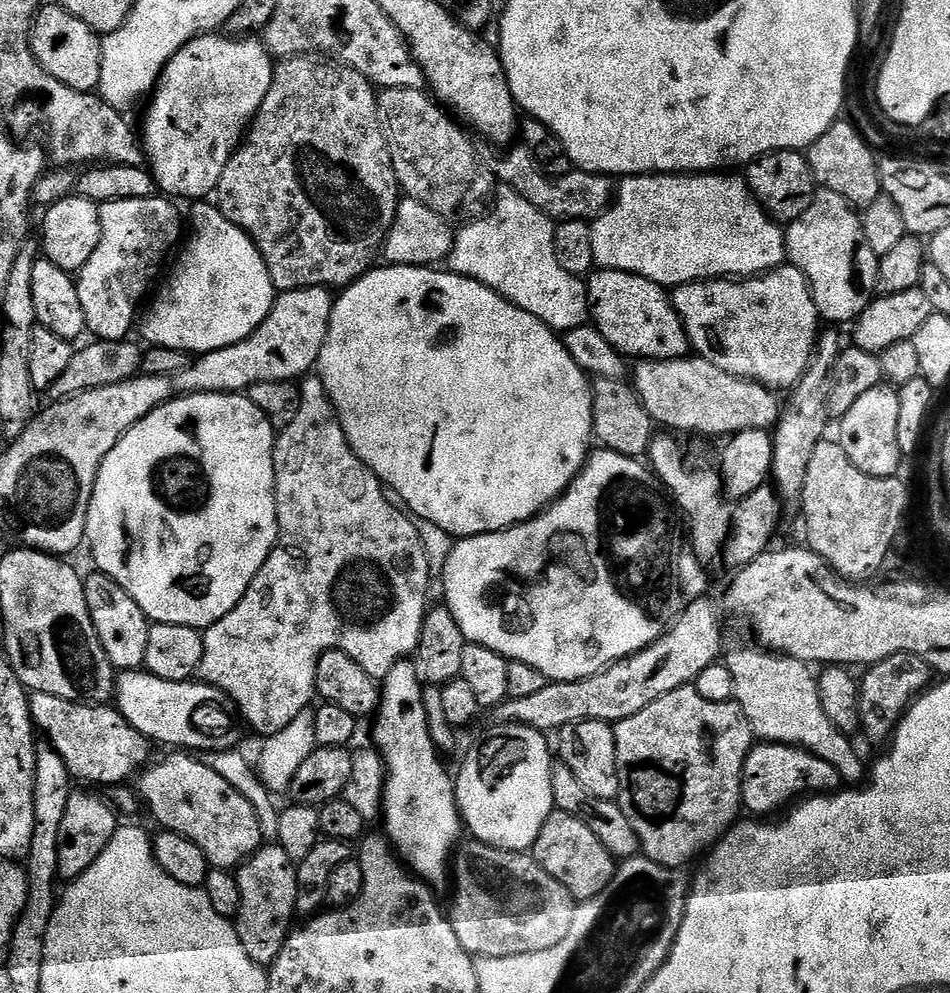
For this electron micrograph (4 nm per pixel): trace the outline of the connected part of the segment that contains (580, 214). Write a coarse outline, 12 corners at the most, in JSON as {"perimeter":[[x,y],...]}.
{"perimeter":[[531,147],[507,149],[494,176],[554,222],[591,222],[614,180],[573,170],[548,176]]}

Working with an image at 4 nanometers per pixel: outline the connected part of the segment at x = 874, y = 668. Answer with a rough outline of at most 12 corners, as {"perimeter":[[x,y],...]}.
{"perimeter":[[905,652],[859,681],[862,732],[883,745],[933,683]]}

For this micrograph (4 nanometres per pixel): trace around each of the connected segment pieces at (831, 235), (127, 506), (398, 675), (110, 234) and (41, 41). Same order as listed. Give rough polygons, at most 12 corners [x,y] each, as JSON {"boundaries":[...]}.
{"boundaries":[[[817,191],[787,225],[821,321],[855,322],[880,257],[857,209]],[[180,394],[106,454],[95,567],[226,618],[276,547],[278,432]],[[402,658],[375,713],[383,831],[437,886],[462,833],[420,669]],[[153,194],[100,205],[75,277],[96,340],[129,339],[136,307],[181,239]],[[59,3],[36,13],[29,44],[46,74],[96,92],[101,33]]]}

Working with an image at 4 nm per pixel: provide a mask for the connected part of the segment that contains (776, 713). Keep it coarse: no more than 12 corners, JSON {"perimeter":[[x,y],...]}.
{"perimeter":[[736,648],[734,700],[753,737],[807,748],[859,785],[866,764],[826,718],[813,669]]}

